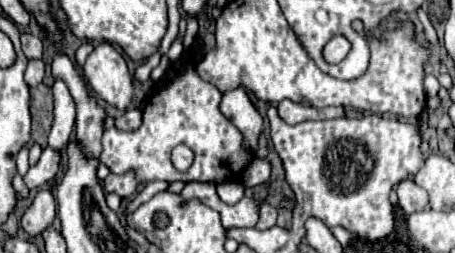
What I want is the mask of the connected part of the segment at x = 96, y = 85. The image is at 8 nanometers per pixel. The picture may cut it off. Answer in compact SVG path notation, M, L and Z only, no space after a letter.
M108 42L98 44L84 64L84 80L92 90L108 104L118 110L126 110L134 96L132 78L128 66L120 52L116 52Z

